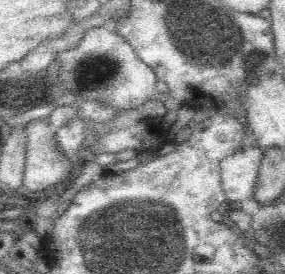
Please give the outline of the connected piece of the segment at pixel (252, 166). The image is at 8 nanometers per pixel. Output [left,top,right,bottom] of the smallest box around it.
[220,132,264,204]

